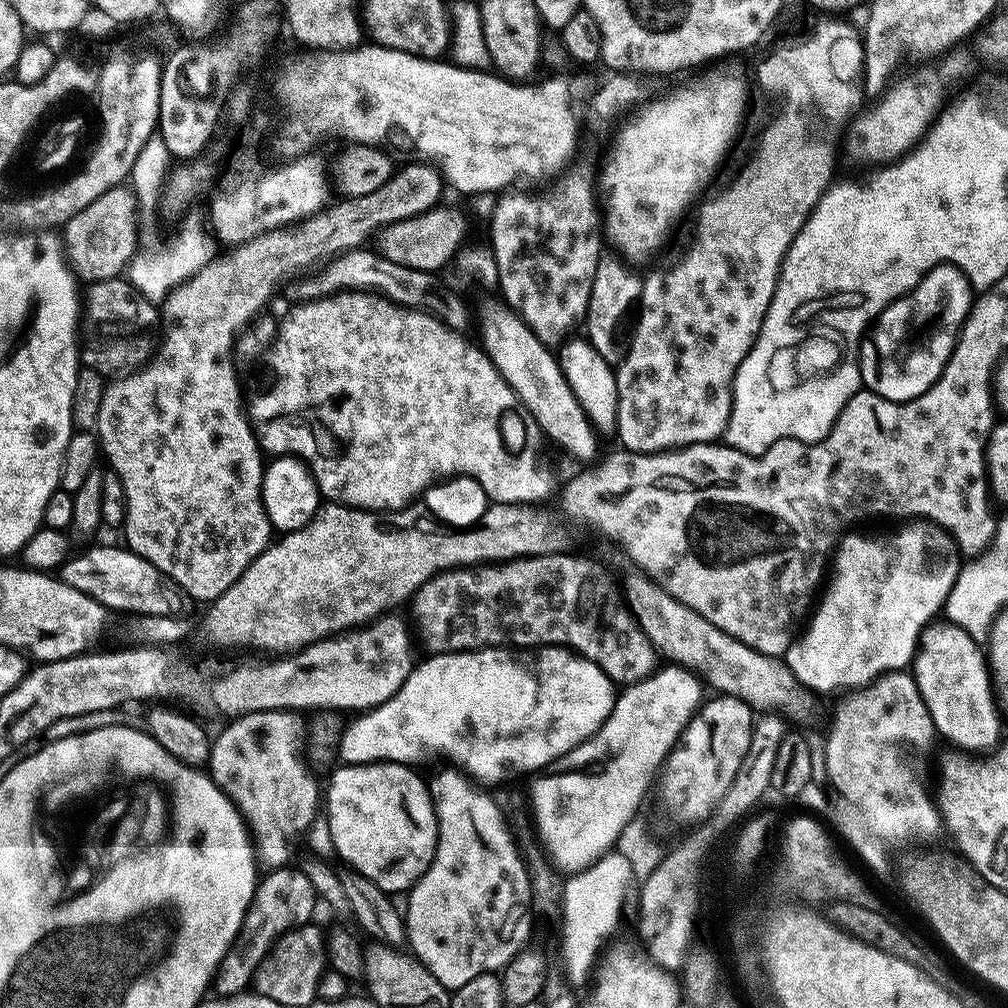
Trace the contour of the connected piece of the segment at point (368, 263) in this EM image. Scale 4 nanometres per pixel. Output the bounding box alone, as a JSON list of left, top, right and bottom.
[289,246,429,307]

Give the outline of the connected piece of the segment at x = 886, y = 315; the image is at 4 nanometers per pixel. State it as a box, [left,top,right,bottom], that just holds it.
[870,264,974,402]

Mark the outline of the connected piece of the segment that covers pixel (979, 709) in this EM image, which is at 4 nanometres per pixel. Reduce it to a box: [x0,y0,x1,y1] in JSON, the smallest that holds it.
[914,622,1001,750]

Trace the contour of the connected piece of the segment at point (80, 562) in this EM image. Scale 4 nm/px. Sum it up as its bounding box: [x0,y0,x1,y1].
[58,547,185,618]

